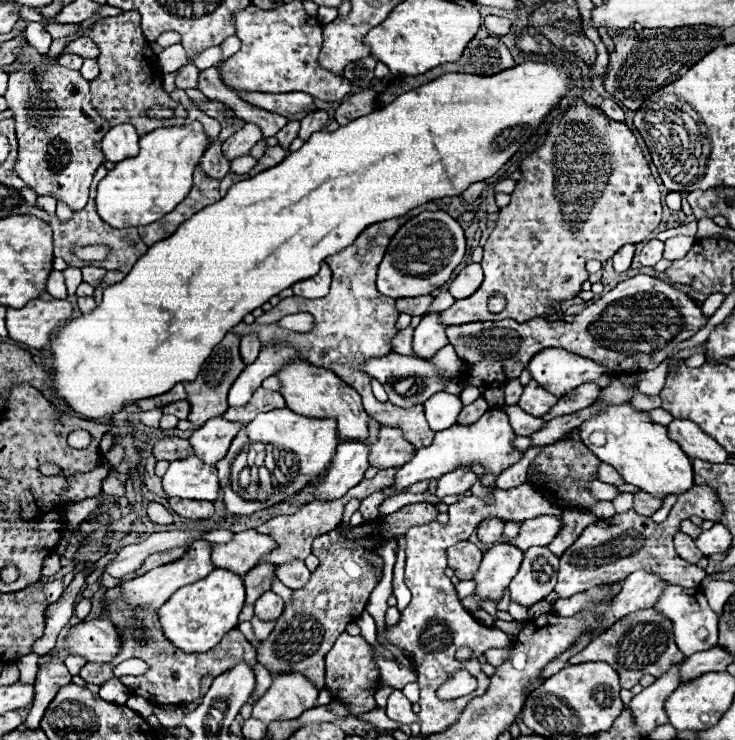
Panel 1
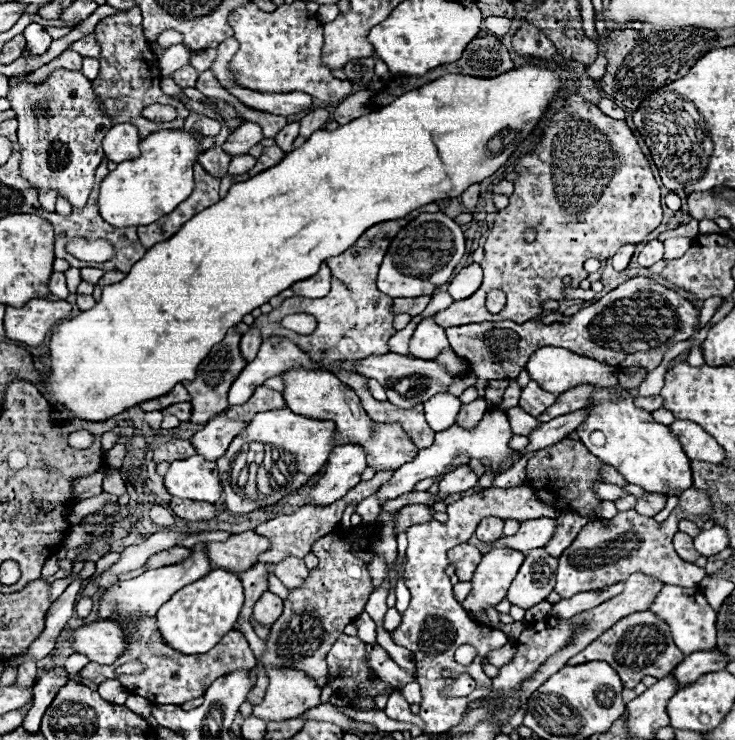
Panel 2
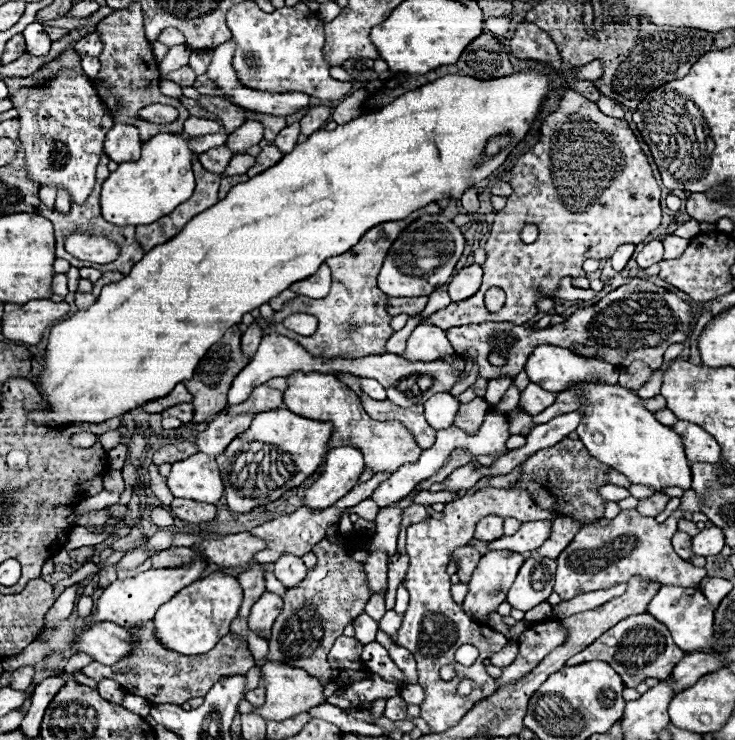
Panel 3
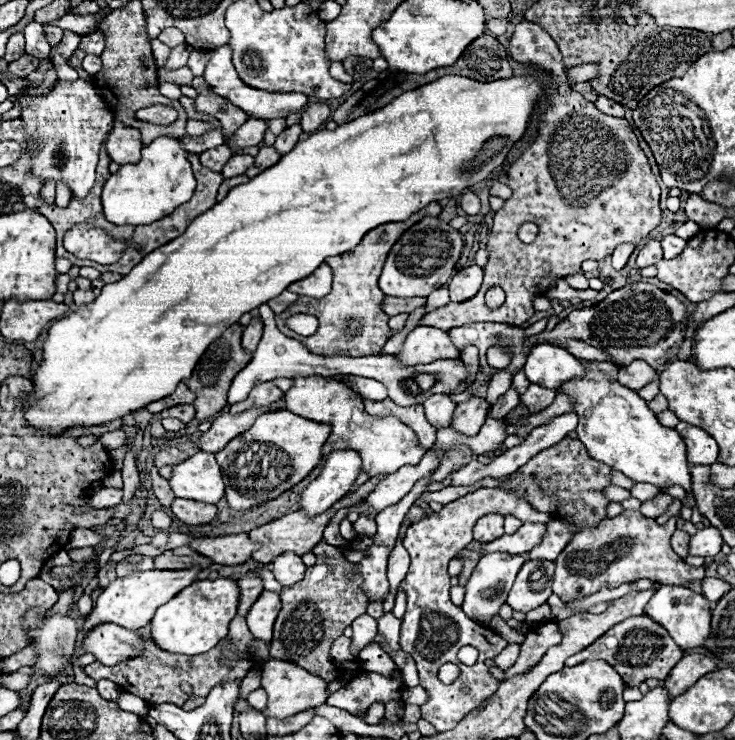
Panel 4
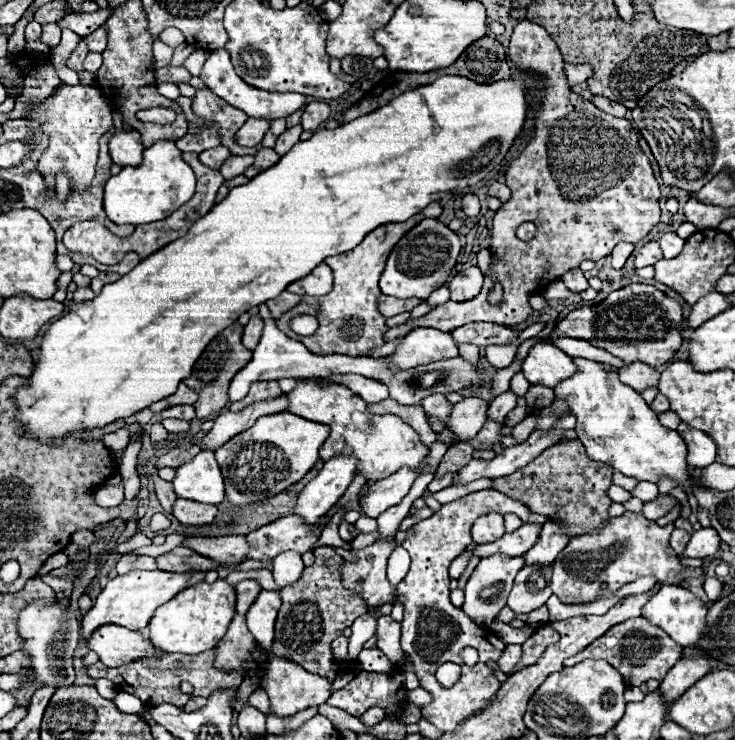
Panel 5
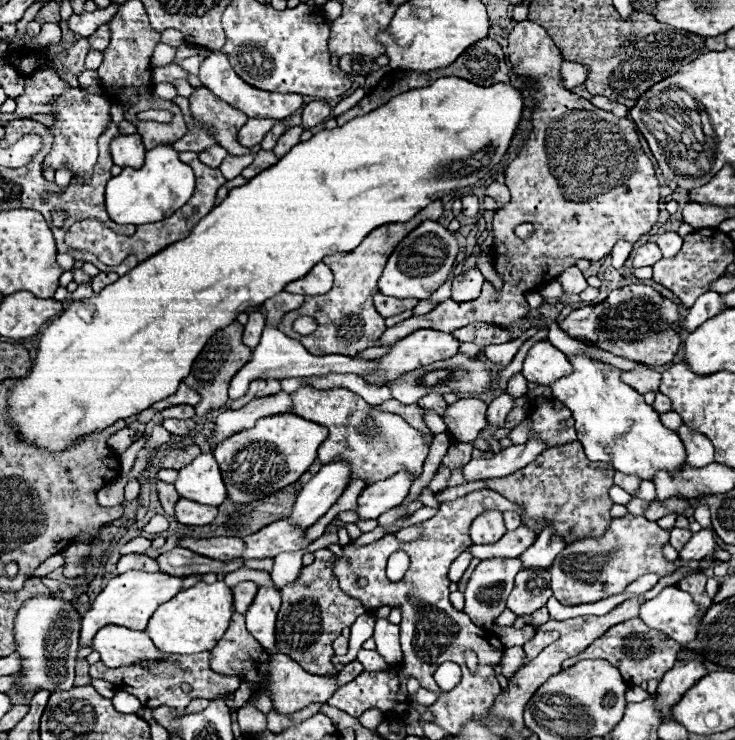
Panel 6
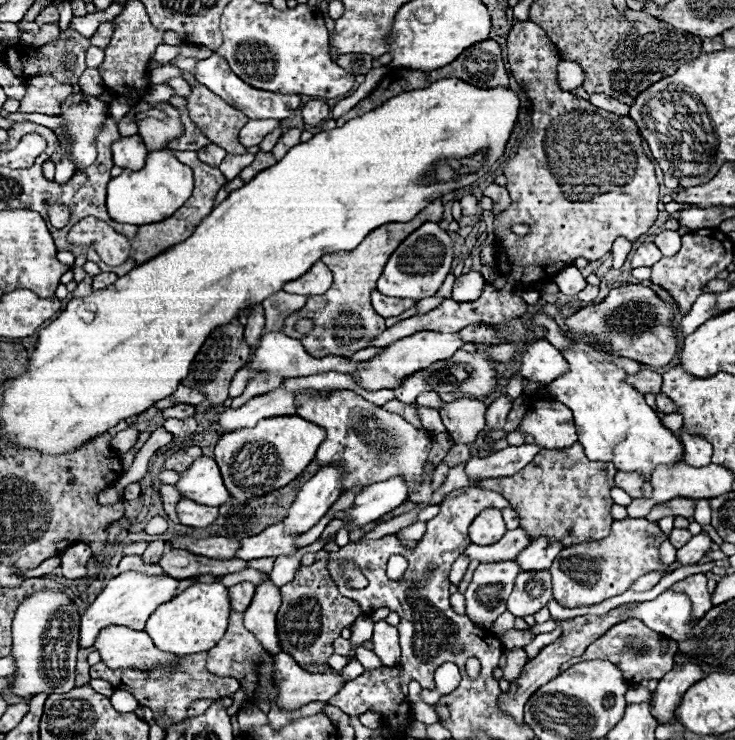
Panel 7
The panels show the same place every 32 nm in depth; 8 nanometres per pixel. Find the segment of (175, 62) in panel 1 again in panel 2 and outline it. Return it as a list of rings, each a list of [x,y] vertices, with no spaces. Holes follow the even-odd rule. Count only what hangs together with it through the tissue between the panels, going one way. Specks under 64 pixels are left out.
[[[176,44],[176,46],[170,46],[164,50],[164,54],[160,56],[160,70],[162,70],[162,76],[170,76],[174,70],[186,66],[190,62],[190,52],[182,46],[182,44]]]

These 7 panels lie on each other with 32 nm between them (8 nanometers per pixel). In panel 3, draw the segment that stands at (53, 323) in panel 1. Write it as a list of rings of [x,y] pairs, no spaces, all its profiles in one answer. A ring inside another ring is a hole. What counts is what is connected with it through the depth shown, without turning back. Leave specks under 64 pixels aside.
[[[30,300],[24,306],[6,304],[2,318],[2,334],[8,340],[18,340],[24,344],[38,344],[44,332],[66,318],[70,304],[52,300]]]

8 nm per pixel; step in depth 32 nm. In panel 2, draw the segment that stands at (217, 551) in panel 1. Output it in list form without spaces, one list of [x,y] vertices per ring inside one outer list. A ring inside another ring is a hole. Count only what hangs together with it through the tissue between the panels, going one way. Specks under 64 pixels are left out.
[[[246,530],[240,534],[232,534],[226,542],[208,542],[208,556],[214,566],[230,570],[230,572],[246,572],[258,562],[258,554],[270,550],[270,540],[254,534],[254,530]]]

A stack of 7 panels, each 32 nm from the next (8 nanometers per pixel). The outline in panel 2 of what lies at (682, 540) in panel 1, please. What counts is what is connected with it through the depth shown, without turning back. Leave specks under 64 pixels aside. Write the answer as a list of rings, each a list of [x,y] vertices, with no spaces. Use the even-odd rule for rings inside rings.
[[[678,532],[674,536],[674,548],[676,548],[678,556],[684,558],[686,562],[696,562],[700,558],[700,554],[694,550],[694,540],[684,532]]]

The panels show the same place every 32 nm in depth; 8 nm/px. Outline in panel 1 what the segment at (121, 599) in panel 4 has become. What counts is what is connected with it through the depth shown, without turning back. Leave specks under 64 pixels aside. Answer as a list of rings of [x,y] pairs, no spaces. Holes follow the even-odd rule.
[[[196,540],[196,542],[192,542],[192,546],[186,550],[186,554],[182,558],[178,558],[178,560],[174,560],[170,564],[162,564],[158,568],[152,568],[150,572],[120,584],[120,588],[124,590],[122,596],[130,606],[146,606],[146,604],[150,604],[154,610],[158,610],[178,588],[182,588],[182,586],[186,586],[190,582],[206,578],[206,574],[210,574],[214,568],[216,566],[212,564],[212,542]]]

